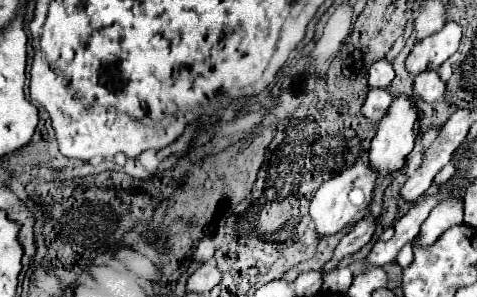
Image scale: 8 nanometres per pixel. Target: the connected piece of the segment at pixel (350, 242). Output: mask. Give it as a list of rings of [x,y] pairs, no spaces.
[[[375,217],[359,219],[357,225],[339,241],[339,245],[335,247],[333,258],[322,267],[321,273],[334,271],[343,257],[353,255],[359,249],[363,249],[371,241],[373,233],[375,233]]]

